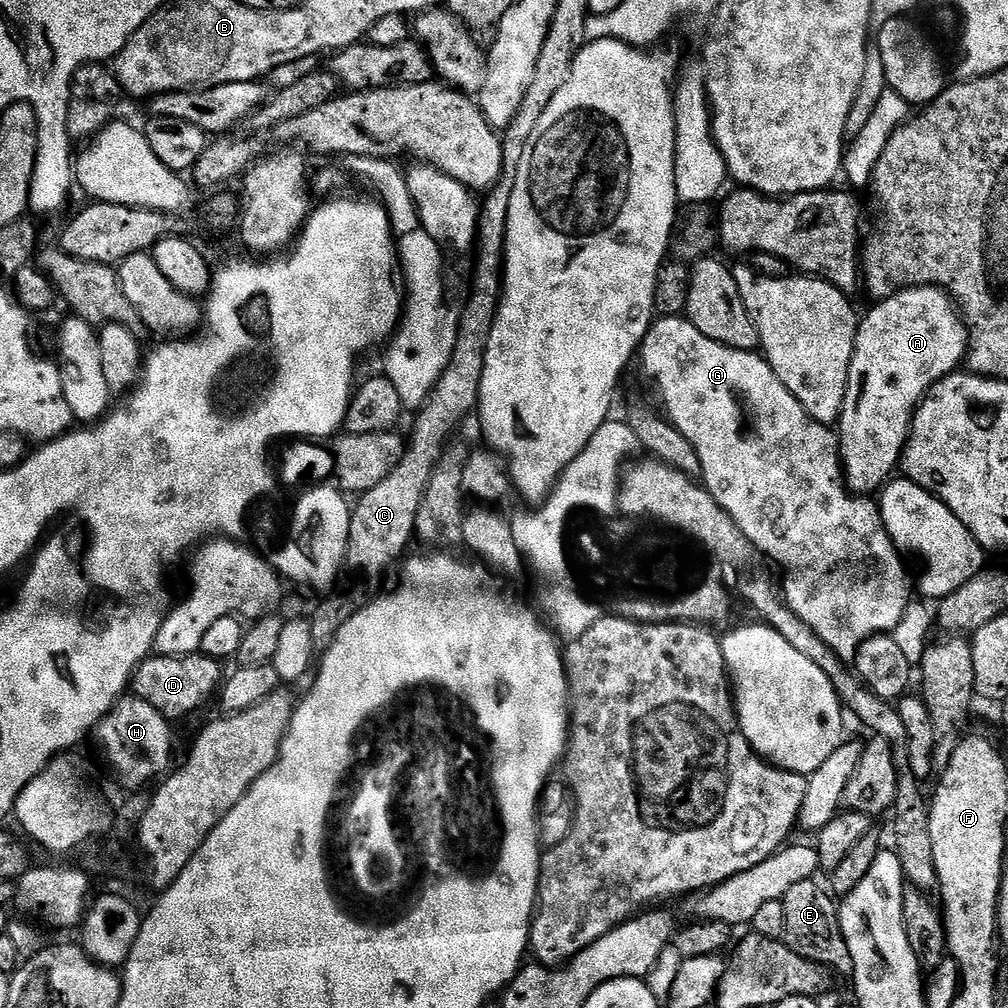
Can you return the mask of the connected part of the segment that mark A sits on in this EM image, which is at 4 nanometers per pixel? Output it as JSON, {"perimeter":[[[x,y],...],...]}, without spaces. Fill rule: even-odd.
{"perimeter":[[[905,288],[902,292],[896,292],[895,295],[891,296],[886,300],[881,300],[879,302],[873,303],[871,305],[873,308],[869,310],[868,313],[863,313],[862,319],[859,321],[856,330],[856,345],[854,346],[854,354],[852,355],[852,361],[850,362],[850,374],[848,375],[848,381],[846,382],[846,398],[844,399],[844,405],[840,411],[840,419],[838,421],[838,443],[840,445],[840,467],[844,469],[844,483],[848,485],[849,489],[856,494],[876,494],[883,489],[884,485],[888,483],[890,477],[893,475],[892,472],[897,471],[898,465],[901,463],[902,457],[904,455],[904,446],[908,443],[908,434],[912,431],[912,418],[916,415],[916,409],[920,407],[921,400],[928,395],[928,391],[937,384],[939,380],[943,380],[945,376],[951,376],[953,372],[957,371],[965,363],[966,353],[968,351],[968,329],[956,307],[952,303],[952,297],[944,291],[943,288]]]}

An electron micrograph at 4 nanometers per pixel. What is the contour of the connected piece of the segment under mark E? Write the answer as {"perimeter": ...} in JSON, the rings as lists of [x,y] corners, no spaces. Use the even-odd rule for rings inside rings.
{"perimeter":[[[815,879],[798,882],[798,886],[790,886],[790,890],[786,890],[783,899],[786,910],[783,939],[788,947],[811,960],[813,964],[822,964],[837,973],[838,971],[847,973],[851,969],[852,959],[844,936],[840,933],[837,901],[823,887],[820,889],[816,883]]]}

